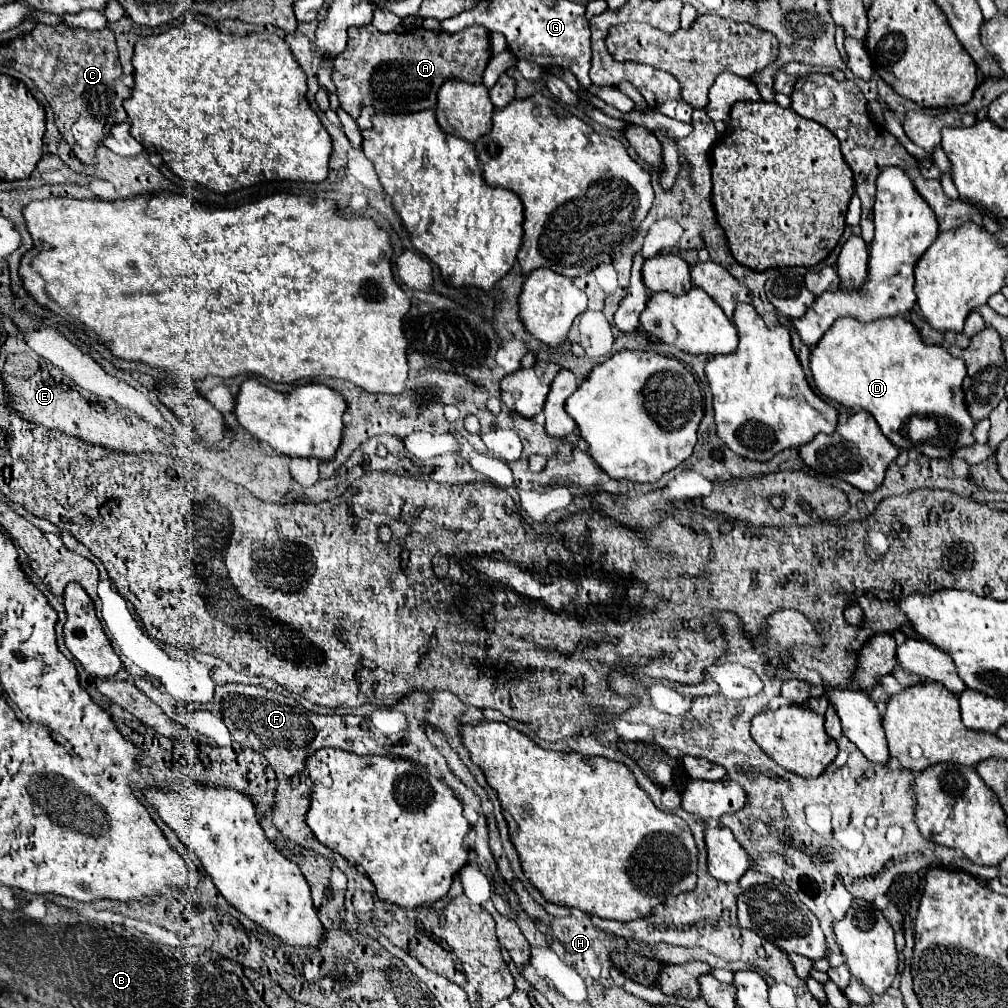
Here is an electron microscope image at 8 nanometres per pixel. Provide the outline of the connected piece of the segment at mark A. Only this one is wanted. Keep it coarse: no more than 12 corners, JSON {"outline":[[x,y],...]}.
{"outline":[[350,27],[334,59],[358,119],[436,105],[448,79],[482,83],[490,33]]}

